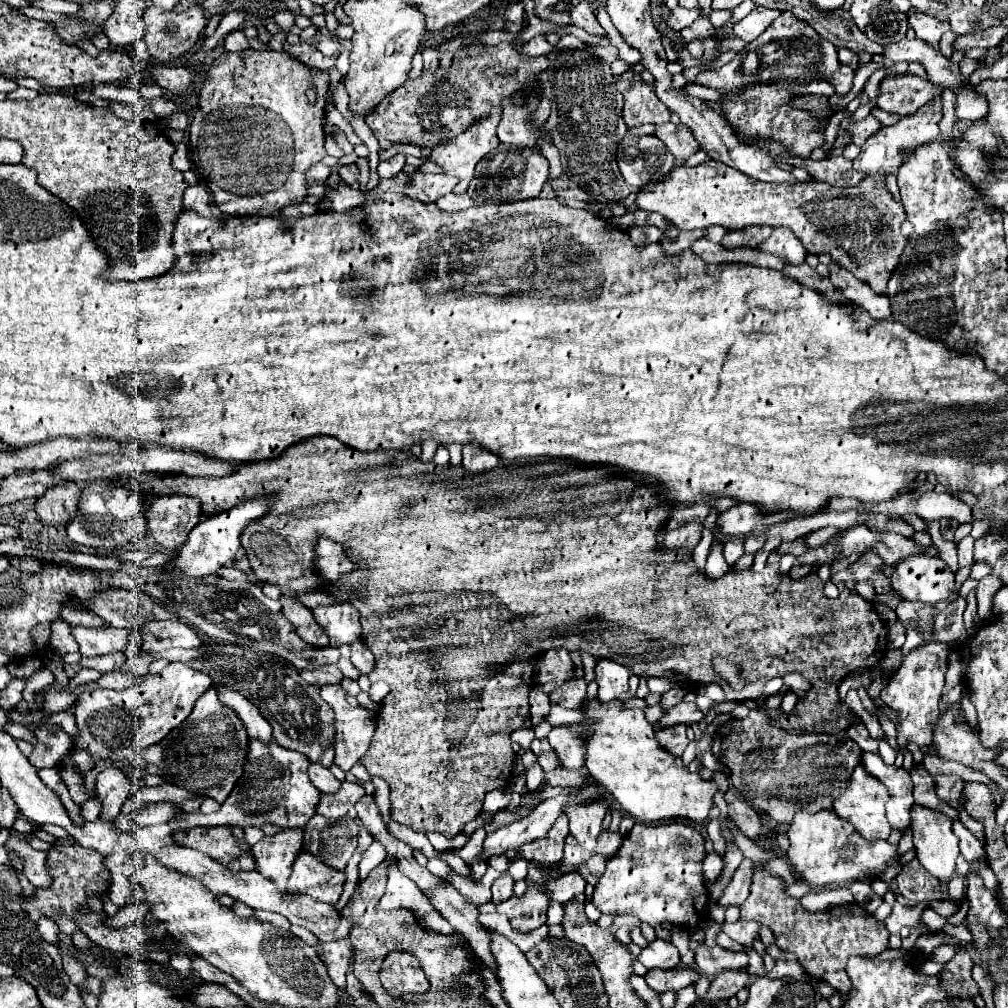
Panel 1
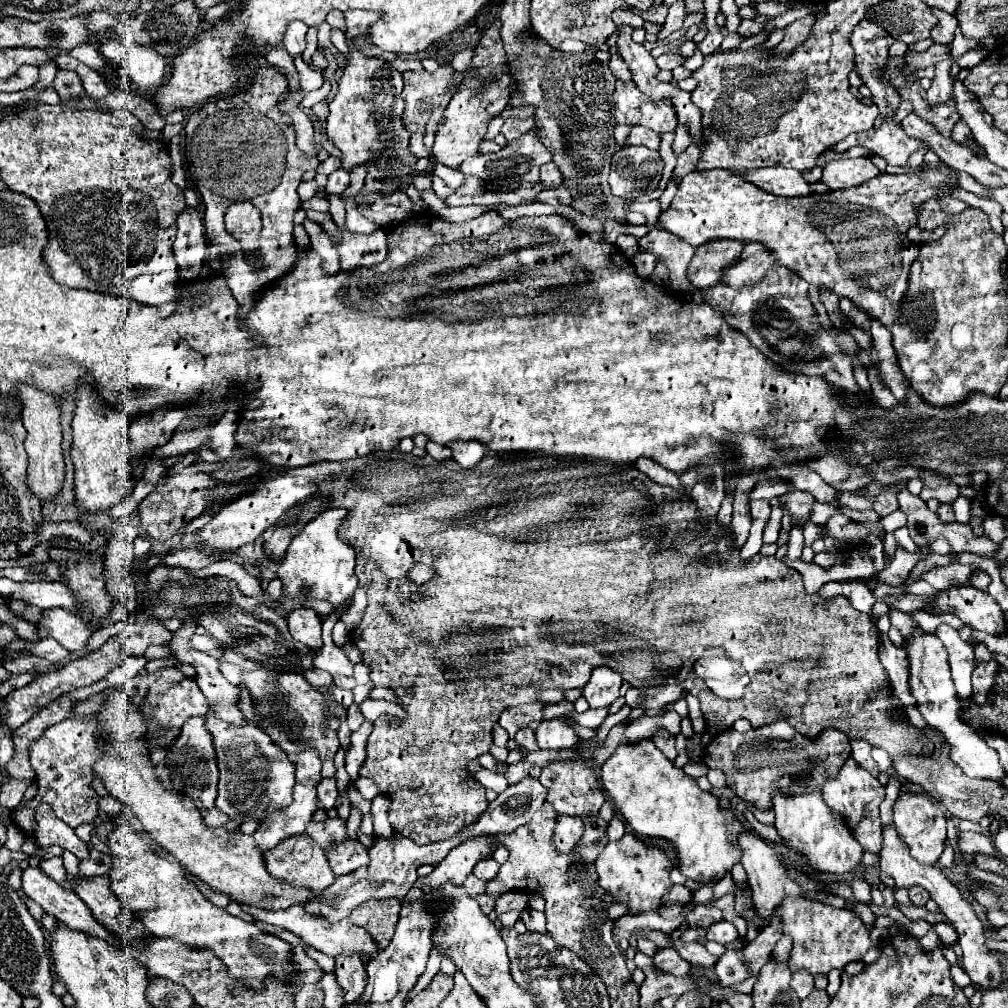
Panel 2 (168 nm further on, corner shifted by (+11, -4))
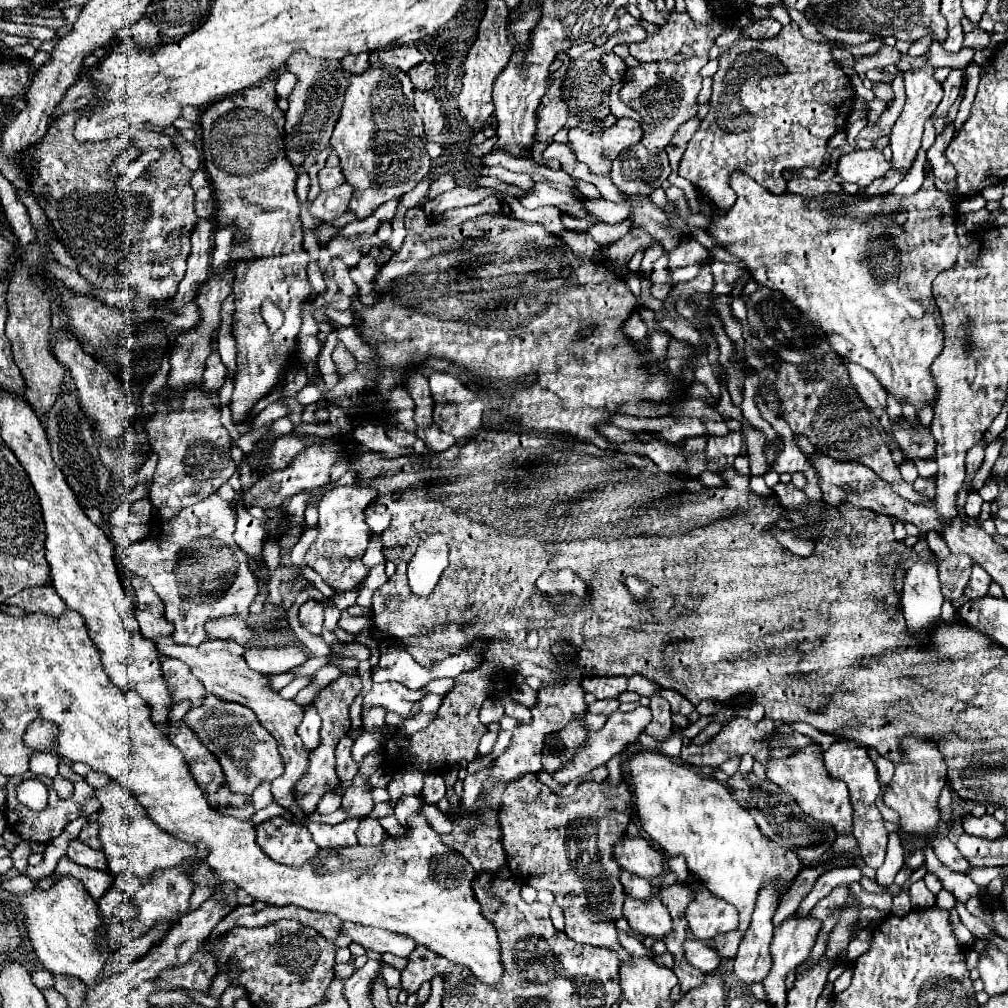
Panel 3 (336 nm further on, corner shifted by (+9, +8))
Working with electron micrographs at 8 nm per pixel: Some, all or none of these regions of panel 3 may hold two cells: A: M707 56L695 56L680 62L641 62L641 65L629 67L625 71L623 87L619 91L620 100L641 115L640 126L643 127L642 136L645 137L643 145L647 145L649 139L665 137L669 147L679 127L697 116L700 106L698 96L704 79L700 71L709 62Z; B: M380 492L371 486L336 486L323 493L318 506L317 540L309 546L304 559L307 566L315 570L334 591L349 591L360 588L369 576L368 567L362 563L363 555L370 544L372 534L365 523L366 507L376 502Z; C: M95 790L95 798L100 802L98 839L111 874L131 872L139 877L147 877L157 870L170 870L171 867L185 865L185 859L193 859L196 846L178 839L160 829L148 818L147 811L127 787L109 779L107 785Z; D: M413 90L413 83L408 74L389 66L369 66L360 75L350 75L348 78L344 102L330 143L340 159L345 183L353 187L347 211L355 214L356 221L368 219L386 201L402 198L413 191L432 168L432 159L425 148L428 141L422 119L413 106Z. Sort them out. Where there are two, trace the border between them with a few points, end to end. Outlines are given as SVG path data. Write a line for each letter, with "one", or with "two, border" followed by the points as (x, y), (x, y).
A: one
B: one
C: one
D: one

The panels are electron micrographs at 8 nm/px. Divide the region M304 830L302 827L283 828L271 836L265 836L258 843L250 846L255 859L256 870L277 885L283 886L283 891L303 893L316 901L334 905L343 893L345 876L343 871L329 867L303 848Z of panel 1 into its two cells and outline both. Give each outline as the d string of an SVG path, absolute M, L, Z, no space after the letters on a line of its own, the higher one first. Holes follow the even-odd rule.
M302 827L283 828L250 846L256 870L277 885L287 884L293 860L303 849L304 830Z
M303 848L293 860L292 871L283 891L303 893L316 901L334 905L343 893L345 873L329 867Z

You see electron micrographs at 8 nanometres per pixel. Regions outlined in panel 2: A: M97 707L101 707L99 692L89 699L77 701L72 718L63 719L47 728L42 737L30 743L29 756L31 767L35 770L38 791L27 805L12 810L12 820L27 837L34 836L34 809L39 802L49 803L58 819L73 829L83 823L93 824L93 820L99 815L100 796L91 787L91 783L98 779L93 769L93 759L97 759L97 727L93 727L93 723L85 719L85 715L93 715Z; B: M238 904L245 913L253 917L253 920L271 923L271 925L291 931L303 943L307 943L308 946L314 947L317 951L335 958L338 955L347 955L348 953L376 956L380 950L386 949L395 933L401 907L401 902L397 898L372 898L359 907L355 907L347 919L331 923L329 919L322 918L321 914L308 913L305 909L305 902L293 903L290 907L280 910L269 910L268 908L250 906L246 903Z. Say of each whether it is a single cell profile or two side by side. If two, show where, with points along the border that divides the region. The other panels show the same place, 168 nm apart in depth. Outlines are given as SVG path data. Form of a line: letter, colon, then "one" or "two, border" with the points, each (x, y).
A: one
B: two, border (348, 917), (351, 921), (361, 926), (380, 949)

